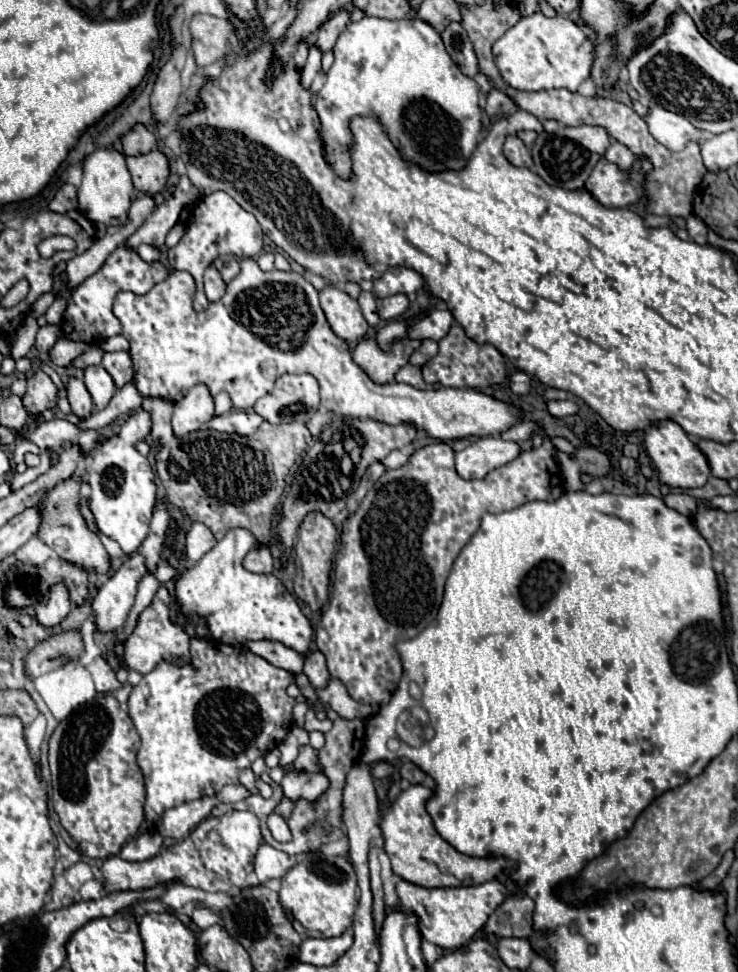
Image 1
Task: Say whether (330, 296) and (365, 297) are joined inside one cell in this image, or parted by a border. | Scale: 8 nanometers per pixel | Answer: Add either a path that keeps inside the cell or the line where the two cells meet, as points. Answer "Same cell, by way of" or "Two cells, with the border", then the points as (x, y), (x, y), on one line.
Two cells, with the border (357, 299), (358, 304), (362, 309), (362, 314), (364, 315), (364, 318), (366, 319), (366, 322), (369, 324), (369, 327), (371, 329)

